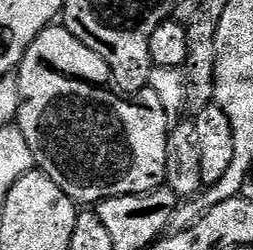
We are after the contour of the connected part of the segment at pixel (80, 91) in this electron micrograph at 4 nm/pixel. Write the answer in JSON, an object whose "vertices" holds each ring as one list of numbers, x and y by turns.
{"vertices":[[58,23,51,24,44,31,40,31,40,35,36,35,36,39,22,56,16,76,18,78,18,94,22,100,22,106,19,107,16,118,18,130,24,135,28,147,32,147,35,166,41,172,46,173,48,179,52,179,52,183,56,183,56,187,60,187,60,191,64,191,64,195,68,195,79,206,94,207,99,201,107,201,113,197,134,197,137,193,153,193,154,190,163,188,166,180,166,152,168,151,172,121,166,118,166,105,154,87,141,89,140,92,133,95,124,92,114,82,114,76,108,63,104,63,104,59,100,59,100,55,96,55,96,51,92,51,92,47,84,47,84,43,80,43,80,39,76,39,76,35,72,35]]}

